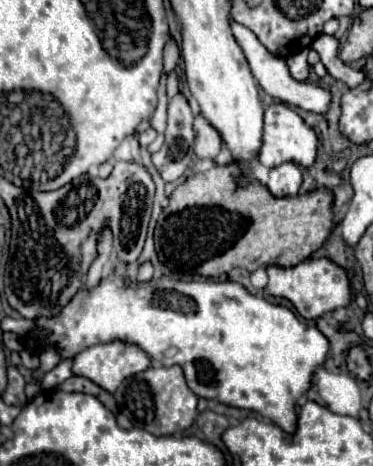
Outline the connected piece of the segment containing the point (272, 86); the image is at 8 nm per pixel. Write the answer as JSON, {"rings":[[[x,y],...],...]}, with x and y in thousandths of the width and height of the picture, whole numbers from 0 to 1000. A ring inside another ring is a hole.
{"rings":[[[617,45],[617,58],[622,58],[622,75],[633,84],[633,92],[649,101],[665,135],[670,135],[670,148],[676,148],[676,161],[686,165],[686,174],[697,178],[697,187],[724,204],[735,208],[740,217],[751,221],[772,221],[783,230],[804,230],[815,238],[831,238],[831,242],[858,242],[869,247],[879,234],[885,234],[885,221],[890,221],[890,195],[885,191],[869,191],[869,187],[853,187],[842,178],[820,178],[820,174],[794,174],[783,170],[777,152],[772,152],[772,139],[756,122],[740,122],[729,118],[697,88],[692,79],[660,62],[654,54],[633,49],[633,45]]]}

